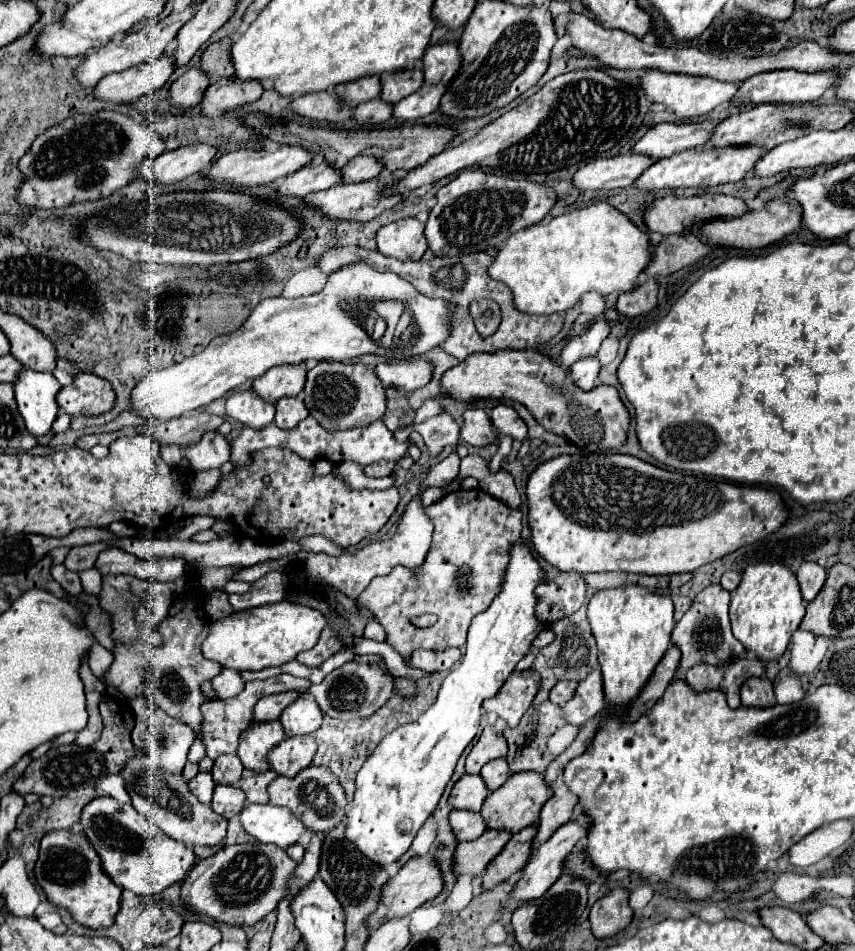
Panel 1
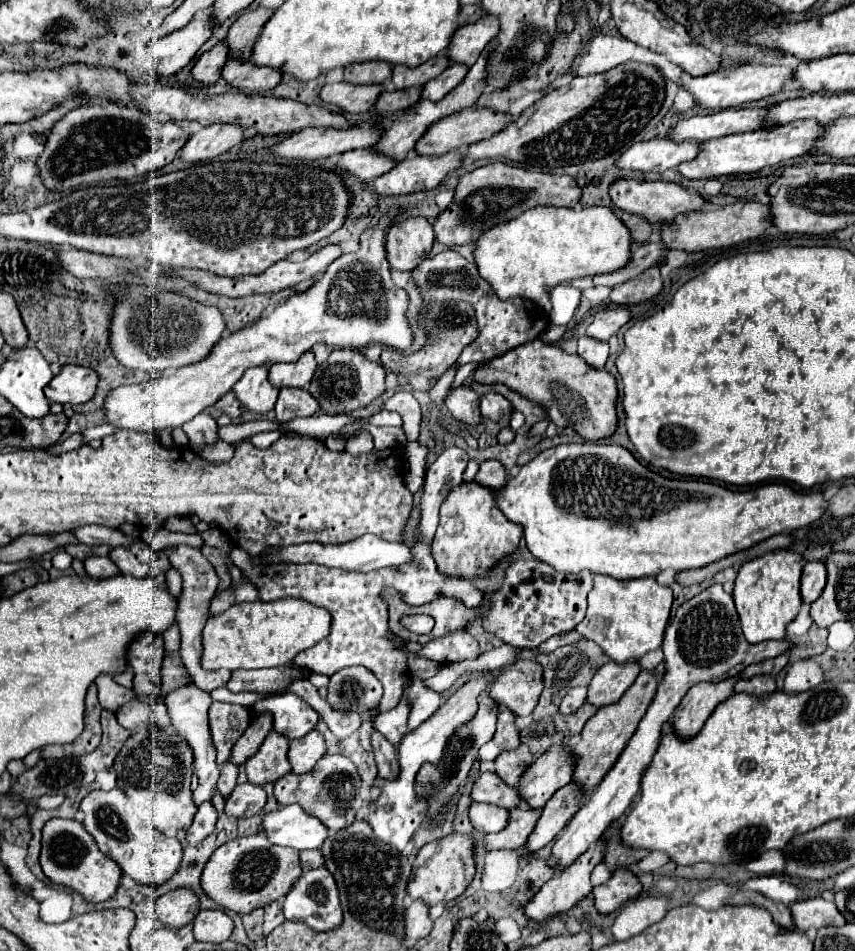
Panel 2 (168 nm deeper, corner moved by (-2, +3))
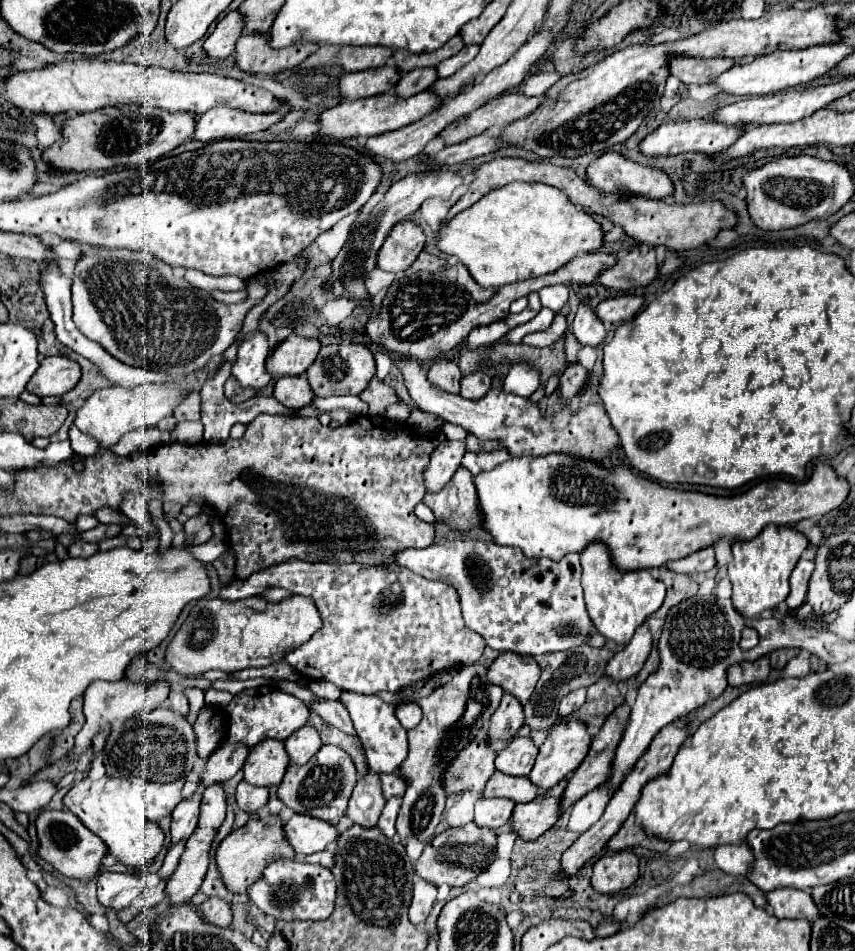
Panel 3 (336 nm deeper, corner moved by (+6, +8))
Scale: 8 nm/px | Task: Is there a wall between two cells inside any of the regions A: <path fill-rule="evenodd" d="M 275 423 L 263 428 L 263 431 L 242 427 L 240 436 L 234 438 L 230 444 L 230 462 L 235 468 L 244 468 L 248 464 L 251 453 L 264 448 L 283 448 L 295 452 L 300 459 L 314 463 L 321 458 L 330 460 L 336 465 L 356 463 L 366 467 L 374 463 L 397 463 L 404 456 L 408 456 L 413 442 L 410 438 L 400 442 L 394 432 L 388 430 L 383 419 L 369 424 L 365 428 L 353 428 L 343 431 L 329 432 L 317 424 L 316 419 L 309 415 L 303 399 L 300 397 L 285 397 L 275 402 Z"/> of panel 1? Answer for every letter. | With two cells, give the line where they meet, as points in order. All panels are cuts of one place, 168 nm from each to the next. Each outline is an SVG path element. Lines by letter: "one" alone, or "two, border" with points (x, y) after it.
A: two, border (309, 415), (289, 429), (279, 427), (275, 422)

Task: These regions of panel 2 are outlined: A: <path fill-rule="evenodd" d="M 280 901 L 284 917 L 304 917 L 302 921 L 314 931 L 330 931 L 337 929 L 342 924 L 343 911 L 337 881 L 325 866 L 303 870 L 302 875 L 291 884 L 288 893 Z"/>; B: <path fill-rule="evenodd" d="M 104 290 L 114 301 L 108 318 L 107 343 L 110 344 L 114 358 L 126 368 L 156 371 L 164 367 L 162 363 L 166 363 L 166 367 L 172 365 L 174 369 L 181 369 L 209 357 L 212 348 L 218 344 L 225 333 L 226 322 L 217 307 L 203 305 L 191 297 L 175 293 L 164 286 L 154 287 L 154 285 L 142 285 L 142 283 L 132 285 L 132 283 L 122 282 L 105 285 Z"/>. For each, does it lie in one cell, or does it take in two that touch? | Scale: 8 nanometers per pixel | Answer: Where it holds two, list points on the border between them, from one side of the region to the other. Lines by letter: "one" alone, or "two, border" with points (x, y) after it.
A: one
B: one

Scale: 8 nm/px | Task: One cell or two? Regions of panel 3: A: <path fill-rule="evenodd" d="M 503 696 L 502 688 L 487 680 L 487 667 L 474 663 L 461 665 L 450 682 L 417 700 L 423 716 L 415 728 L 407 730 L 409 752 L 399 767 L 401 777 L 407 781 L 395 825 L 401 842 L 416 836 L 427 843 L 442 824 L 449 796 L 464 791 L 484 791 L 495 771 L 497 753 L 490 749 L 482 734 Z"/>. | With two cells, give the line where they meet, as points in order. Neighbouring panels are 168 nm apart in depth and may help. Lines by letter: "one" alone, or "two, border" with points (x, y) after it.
A: two, border (481, 736), (477, 736), (468, 744), (448, 764), (443, 773), (442, 787), (448, 796)

